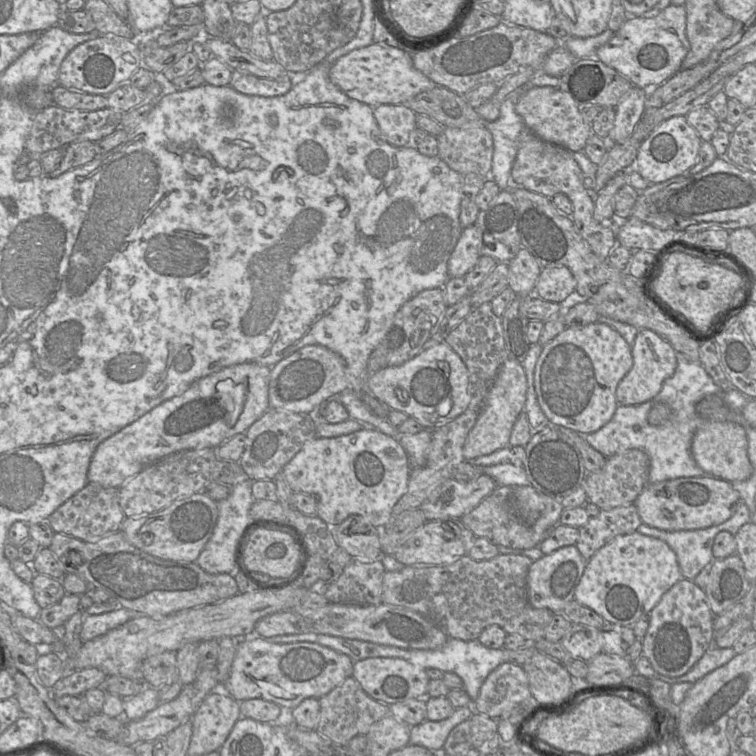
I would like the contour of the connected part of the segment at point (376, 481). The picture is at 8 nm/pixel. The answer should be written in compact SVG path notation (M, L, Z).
M363 429L333 438L318 438L306 442L301 450L283 467L281 475L293 492L313 496L317 501L317 516L335 527L352 515L359 515L375 527L383 527L406 492L412 467L408 455L394 438L378 430Z

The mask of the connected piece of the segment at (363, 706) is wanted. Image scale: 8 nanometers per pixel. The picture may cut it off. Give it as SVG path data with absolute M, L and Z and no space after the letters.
M353 677L346 678L339 686L319 698L319 704L317 732L343 746L356 735L366 735L375 722L391 715L389 706L371 698Z

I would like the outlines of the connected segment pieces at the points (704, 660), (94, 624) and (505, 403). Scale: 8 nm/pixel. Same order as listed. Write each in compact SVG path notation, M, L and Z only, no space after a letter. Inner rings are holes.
M712 646L686 674L674 678L660 675L659 680L669 684L687 682L694 684L708 673L728 663L736 654L737 653L732 647L718 648Z
M123 608L98 615L86 615L83 612L80 639L82 642L92 640L143 615L145 614Z
M508 358L498 371L490 387L479 416L470 430L463 446L465 460L490 454L509 445L513 425L519 414L524 411L527 392L527 378L521 363Z

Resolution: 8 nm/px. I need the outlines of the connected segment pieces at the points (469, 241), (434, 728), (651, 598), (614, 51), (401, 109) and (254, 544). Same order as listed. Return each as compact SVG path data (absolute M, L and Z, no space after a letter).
M475 225L463 229L447 264L449 278L464 277L481 257L482 237Z
M471 704L454 709L446 719L439 721L426 719L418 725L411 726L409 744L425 747L434 753L442 753L444 743L452 729L461 722L469 720L473 713Z
M634 531L616 536L586 561L584 572L575 589L574 600L594 610L606 622L632 626L642 616L648 616L664 593L682 579L675 552L664 541Z
M669 5L653 17L628 15L628 19L612 38L597 49L595 58L626 77L633 86L651 90L681 70L689 49L686 9L684 5Z
M405 104L373 107L373 116L385 140L394 147L408 148L411 132L417 127L416 113Z
M267 528L250 532L238 553L239 563L244 569L269 578L291 575L298 558L298 547L289 534Z

